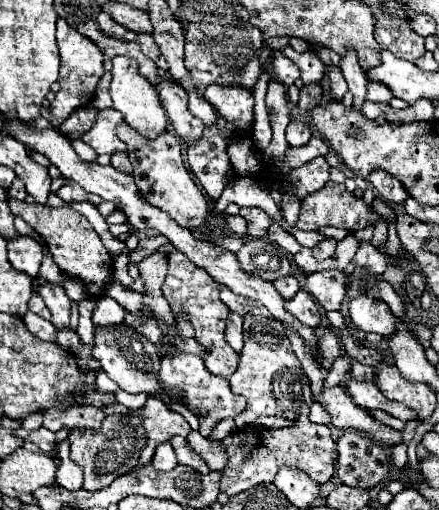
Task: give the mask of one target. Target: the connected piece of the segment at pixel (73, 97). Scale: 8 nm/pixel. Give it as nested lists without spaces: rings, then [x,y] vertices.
[[[57,19],[57,47],[59,47],[59,55],[61,55],[61,69],[59,69],[61,89],[55,93],[55,99],[49,103],[49,111],[53,115],[51,125],[55,125],[59,129],[61,123],[75,109],[85,107],[93,101],[97,83],[105,71],[103,71],[103,55],[97,49],[97,45],[91,43],[87,37],[79,35],[75,29],[67,27],[67,21],[63,21],[63,19]]]

